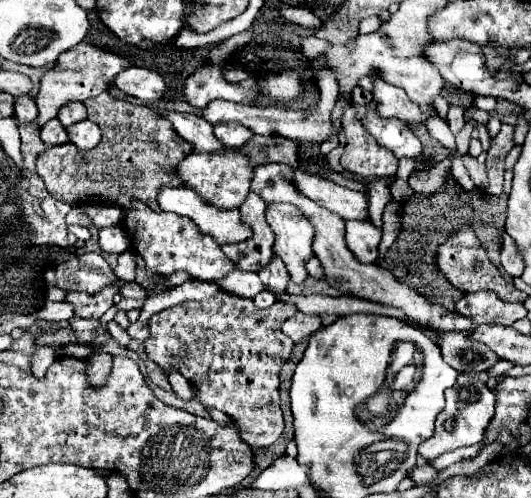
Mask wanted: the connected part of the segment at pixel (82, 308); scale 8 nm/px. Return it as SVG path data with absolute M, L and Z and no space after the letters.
M109 285L97 293L77 293L69 291L65 295L65 303L73 305L75 317L85 317L85 319L99 319L111 305L113 305L113 295L119 293L119 285Z

